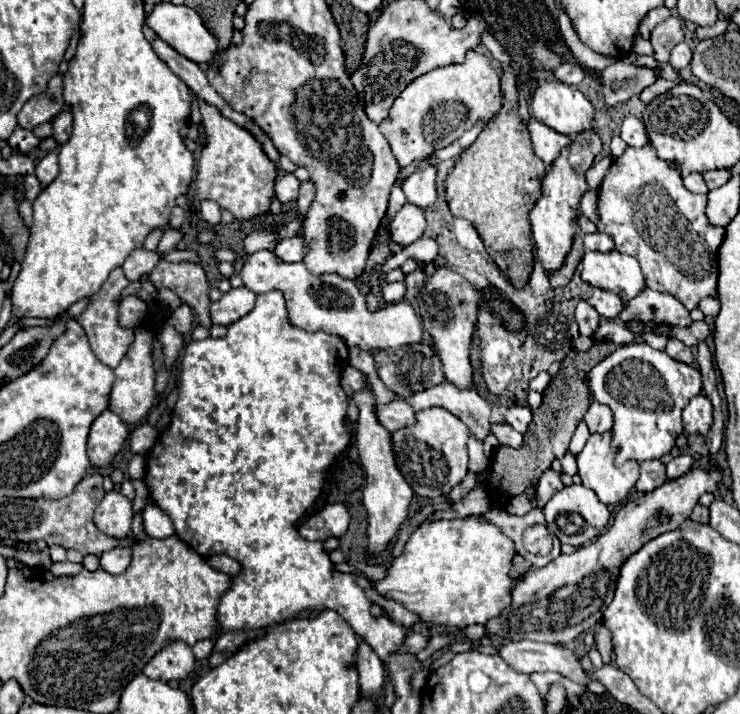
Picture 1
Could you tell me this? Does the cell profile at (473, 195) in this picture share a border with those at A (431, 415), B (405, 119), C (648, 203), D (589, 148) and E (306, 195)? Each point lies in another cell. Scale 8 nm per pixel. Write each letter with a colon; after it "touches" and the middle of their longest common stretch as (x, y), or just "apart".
A: apart
B: touches (502, 97)
C: apart
D: touches (531, 210)
E: apart

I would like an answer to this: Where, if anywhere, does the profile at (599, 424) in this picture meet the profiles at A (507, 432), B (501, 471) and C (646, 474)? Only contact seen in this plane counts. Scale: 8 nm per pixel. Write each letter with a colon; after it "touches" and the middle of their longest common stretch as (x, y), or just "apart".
A: apart
B: touches (587, 410)
C: apart

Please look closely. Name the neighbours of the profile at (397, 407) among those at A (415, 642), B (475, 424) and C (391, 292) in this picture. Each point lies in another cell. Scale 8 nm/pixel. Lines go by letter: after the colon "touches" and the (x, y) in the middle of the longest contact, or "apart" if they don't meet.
A: apart
B: touches (410, 404)
C: apart

